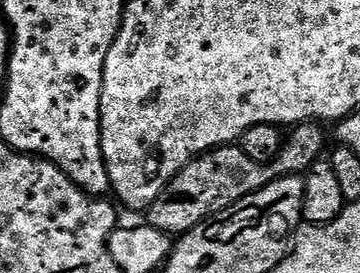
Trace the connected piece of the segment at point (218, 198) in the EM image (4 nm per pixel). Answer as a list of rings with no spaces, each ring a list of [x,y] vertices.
[[[308,122],[290,129],[291,137],[284,139],[283,147],[275,160],[267,164],[258,164],[242,152],[239,146],[214,148],[212,152],[204,152],[196,160],[191,160],[165,186],[165,190],[153,202],[153,206],[145,213],[146,223],[157,230],[166,232],[172,238],[193,230],[198,224],[204,224],[218,212],[224,212],[241,198],[261,190],[265,185],[279,180],[283,176],[306,173],[308,168],[320,163],[323,147],[327,144],[327,136],[320,125]]]

